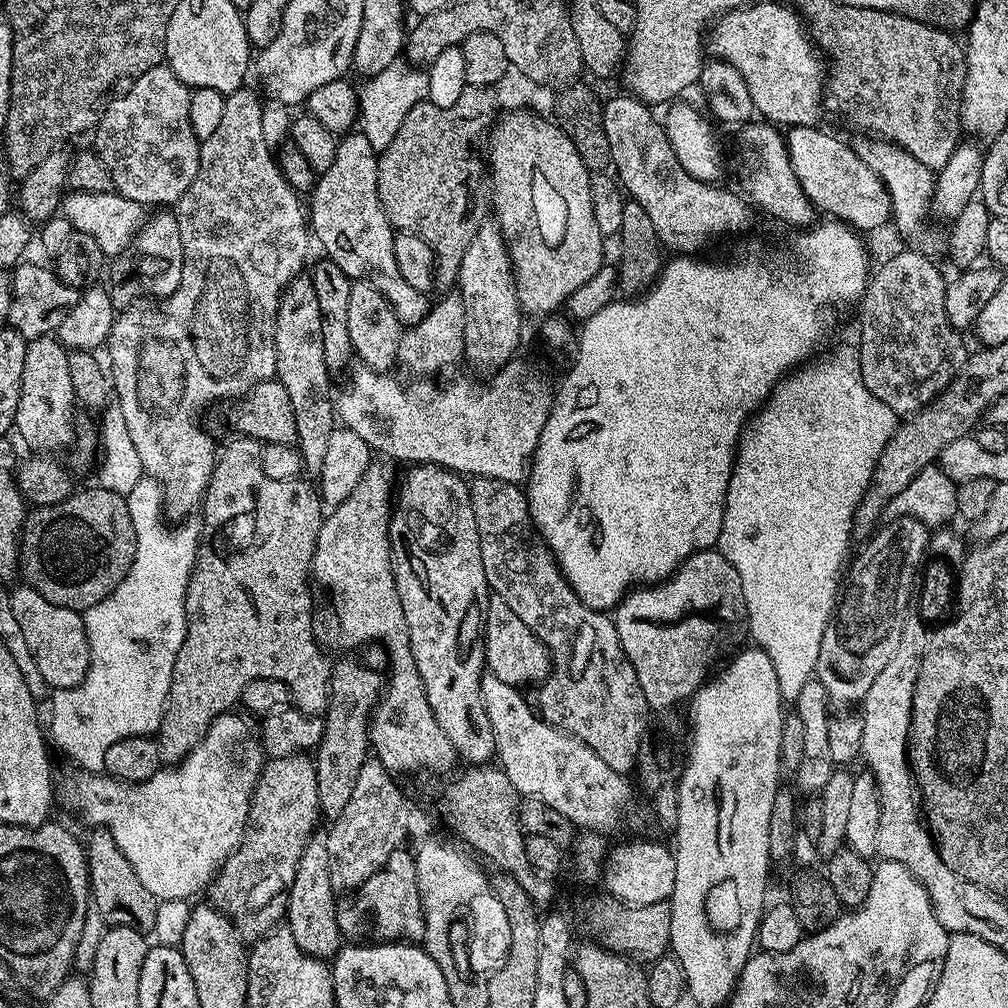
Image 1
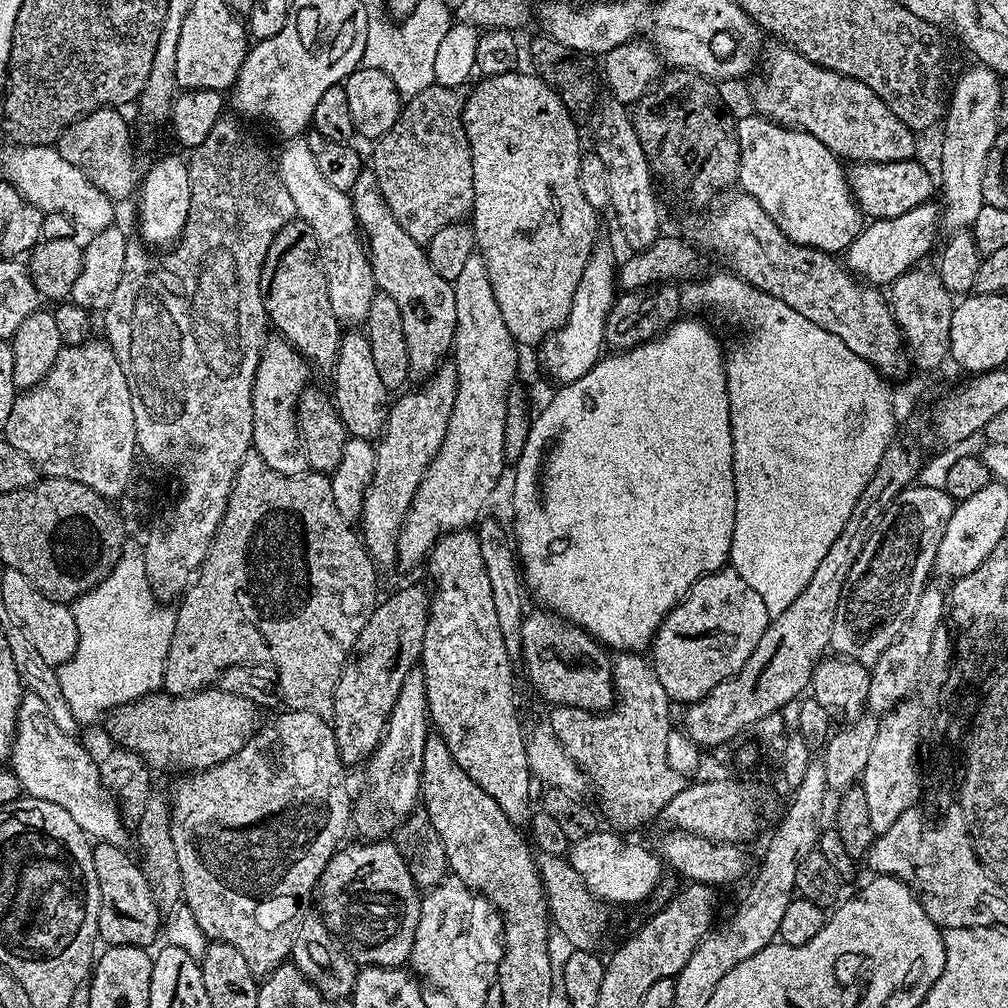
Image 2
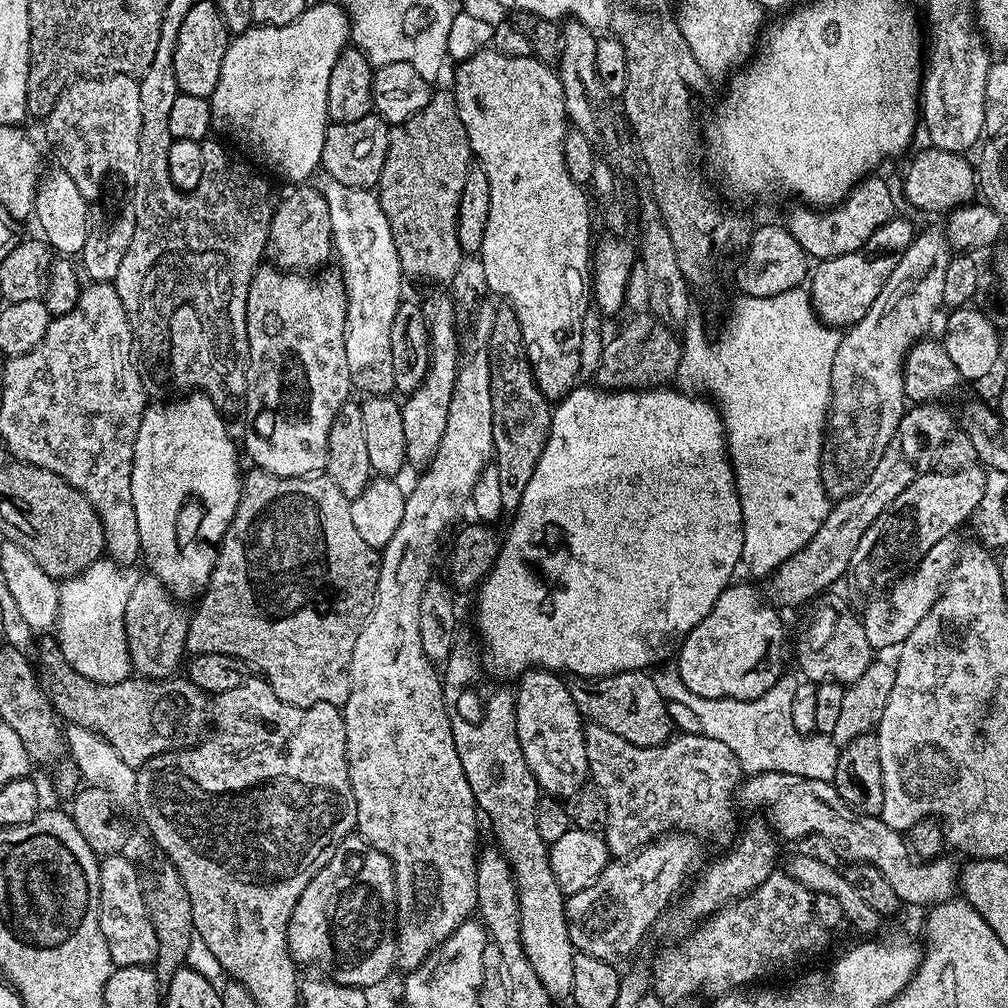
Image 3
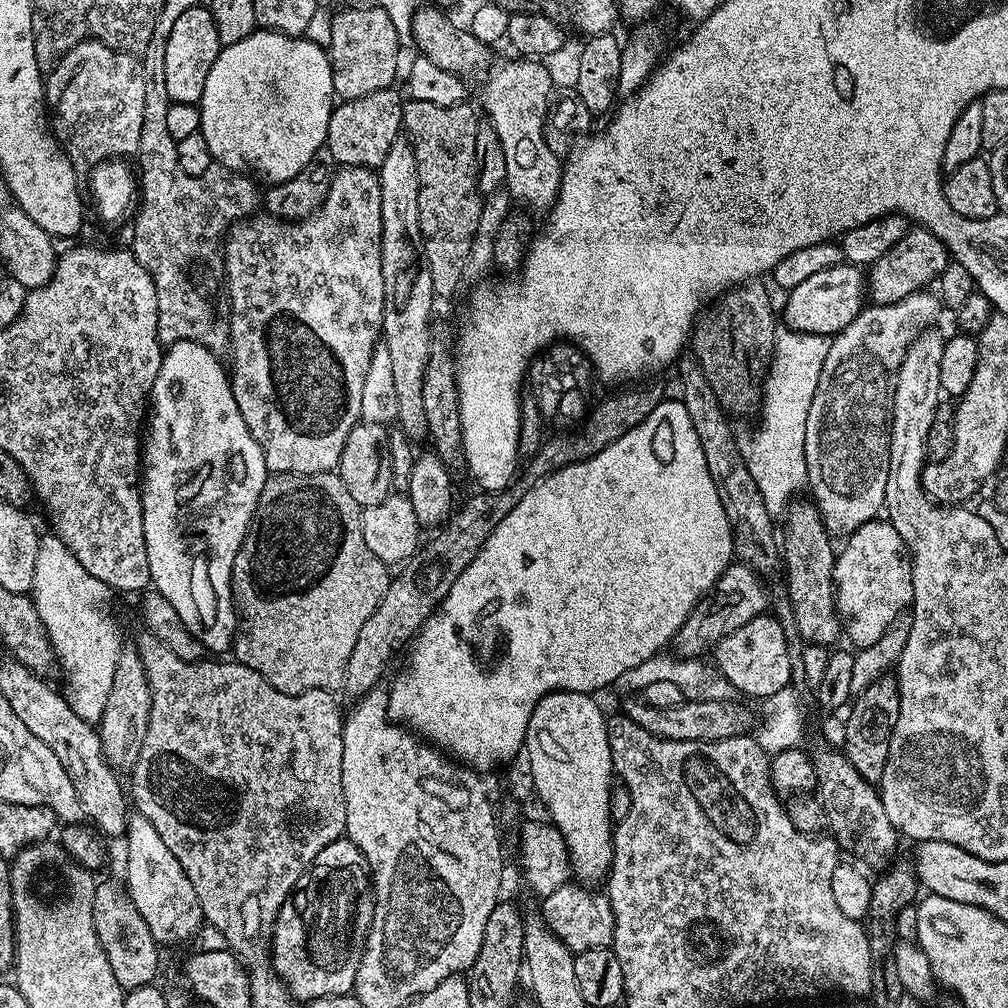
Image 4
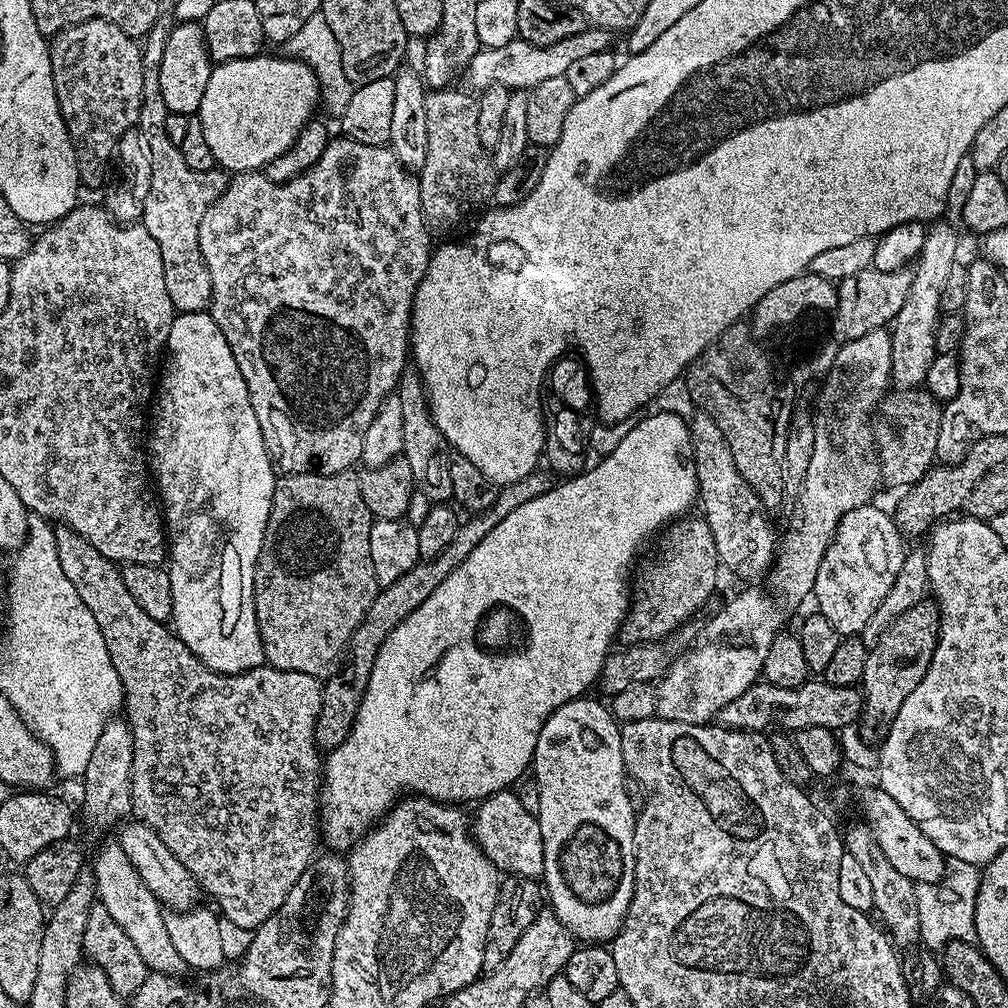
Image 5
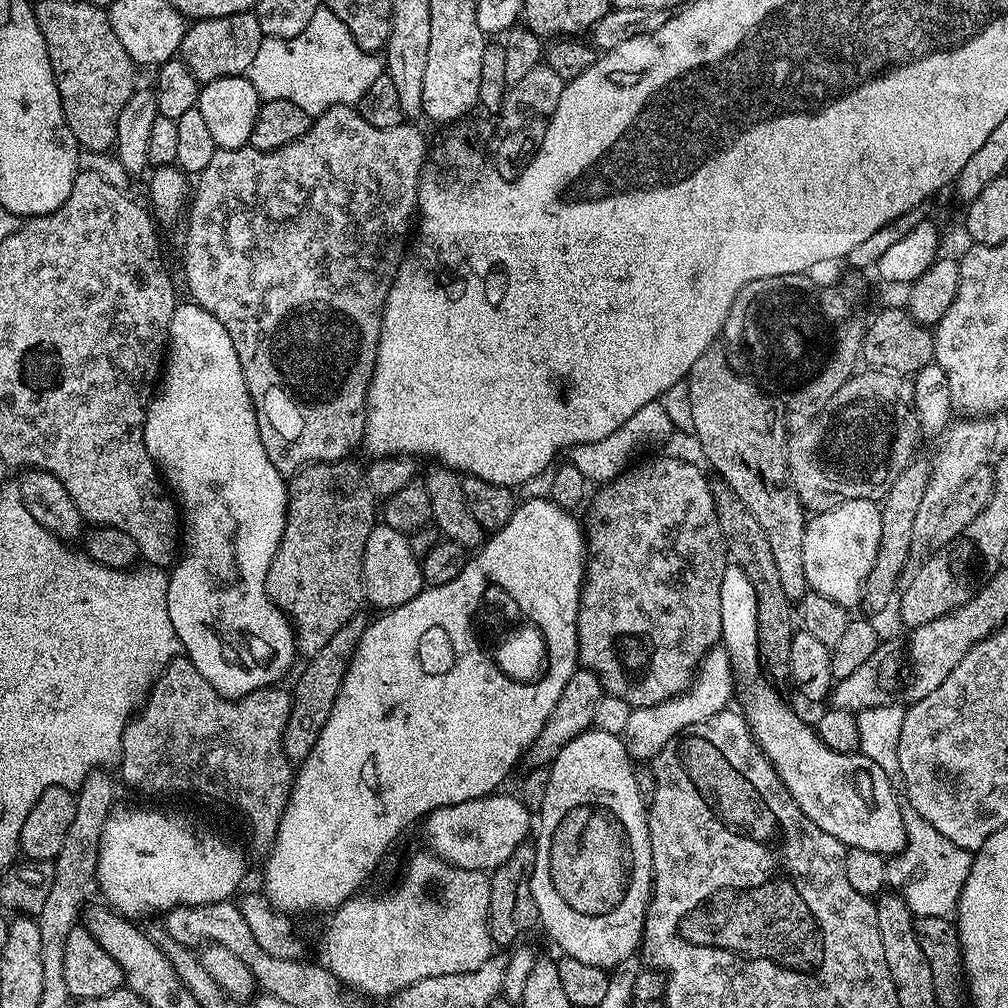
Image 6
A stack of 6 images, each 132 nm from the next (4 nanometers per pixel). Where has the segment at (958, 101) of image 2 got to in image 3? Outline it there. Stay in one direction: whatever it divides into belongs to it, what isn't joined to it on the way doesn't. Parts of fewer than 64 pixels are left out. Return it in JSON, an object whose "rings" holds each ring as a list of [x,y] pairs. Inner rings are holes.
{"rings":[[[932,228],[929,232],[913,235],[912,245],[906,250],[906,254],[902,258],[902,262],[898,262],[898,266],[894,266],[894,274],[890,274],[890,278],[886,282],[886,286],[882,286],[882,294],[878,294],[878,298],[874,298],[874,306],[870,306],[870,310],[857,324],[852,325],[840,337],[840,345],[838,346],[838,354],[834,354],[834,366],[832,367],[832,377],[830,378],[830,386],[832,387],[832,397],[828,403],[828,418],[824,430],[824,444],[820,447],[820,473],[822,474],[822,486],[826,490],[826,494],[833,500],[838,501],[846,498],[850,494],[857,492],[868,479],[876,466],[878,460],[882,458],[882,454],[886,450],[886,446],[890,446],[890,438],[894,434],[894,430],[898,430],[898,422],[904,417],[906,411],[906,397],[904,395],[904,358],[909,348],[918,340],[923,340],[929,335],[928,327],[932,324],[932,319],[936,316],[936,311],[942,308],[944,299],[942,298],[942,289],[944,280],[946,279],[946,266],[950,259],[950,245],[947,235],[943,231],[940,232],[936,228]]]}

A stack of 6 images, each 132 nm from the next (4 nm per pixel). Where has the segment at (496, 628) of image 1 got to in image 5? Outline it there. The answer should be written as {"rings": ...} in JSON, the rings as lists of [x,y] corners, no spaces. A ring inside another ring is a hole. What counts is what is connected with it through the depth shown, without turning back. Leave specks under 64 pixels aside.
{"rings":[[[820,678],[809,679],[796,688],[783,688],[767,682],[757,682],[748,687],[746,694],[738,694],[738,698],[734,698],[734,702],[730,702],[730,706],[722,706],[718,720],[725,728],[736,728],[740,732],[755,732],[757,734],[763,733],[765,730],[783,730],[789,734],[794,734],[806,726],[822,726],[833,730],[843,730],[859,721],[863,706],[864,697],[861,689],[856,686],[851,688],[830,686]]]}

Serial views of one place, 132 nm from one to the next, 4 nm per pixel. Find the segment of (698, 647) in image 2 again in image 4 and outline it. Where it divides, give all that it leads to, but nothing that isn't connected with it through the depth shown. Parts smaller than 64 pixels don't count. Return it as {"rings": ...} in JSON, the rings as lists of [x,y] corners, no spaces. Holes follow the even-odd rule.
{"rings":[[[765,614],[746,622],[734,634],[722,638],[714,649],[714,668],[728,679],[741,697],[765,698],[791,685],[791,668],[786,635],[775,615]]]}

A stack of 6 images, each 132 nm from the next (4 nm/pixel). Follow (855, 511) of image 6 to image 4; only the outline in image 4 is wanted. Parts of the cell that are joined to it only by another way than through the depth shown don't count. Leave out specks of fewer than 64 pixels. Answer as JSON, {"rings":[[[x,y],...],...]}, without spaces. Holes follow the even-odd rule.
{"rings":[[[887,519],[866,522],[843,541],[844,549],[836,552],[832,581],[836,583],[836,611],[840,614],[843,631],[856,643],[857,649],[874,646],[891,624],[909,611],[912,602],[912,558],[904,539]]]}

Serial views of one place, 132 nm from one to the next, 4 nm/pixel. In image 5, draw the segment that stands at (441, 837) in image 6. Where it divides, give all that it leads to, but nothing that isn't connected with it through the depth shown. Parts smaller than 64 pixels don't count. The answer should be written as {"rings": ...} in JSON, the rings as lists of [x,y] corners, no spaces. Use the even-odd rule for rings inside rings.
{"rings":[[[505,790],[479,801],[474,816],[474,839],[486,858],[509,877],[523,877],[535,881],[544,874],[544,851],[542,830],[537,816],[522,806],[515,791]]]}

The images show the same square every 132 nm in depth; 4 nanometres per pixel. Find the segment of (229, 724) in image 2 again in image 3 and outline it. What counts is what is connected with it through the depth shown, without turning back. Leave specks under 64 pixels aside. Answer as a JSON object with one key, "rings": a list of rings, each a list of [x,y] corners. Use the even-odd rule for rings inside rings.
{"rings":[[[55,639],[41,640],[44,641],[40,644],[40,653],[36,658],[34,656],[34,660],[38,665],[38,675],[44,693],[47,694],[57,717],[68,724],[82,726],[98,734],[106,742],[110,742],[110,746],[118,750],[126,766],[139,770],[146,762],[150,762],[156,756],[161,756],[163,752],[183,750],[195,745],[205,735],[210,724],[210,700],[201,688],[194,686],[186,678],[181,679],[180,688],[175,684],[177,681],[172,678],[166,680],[129,678],[113,684],[99,684],[72,669]]]}

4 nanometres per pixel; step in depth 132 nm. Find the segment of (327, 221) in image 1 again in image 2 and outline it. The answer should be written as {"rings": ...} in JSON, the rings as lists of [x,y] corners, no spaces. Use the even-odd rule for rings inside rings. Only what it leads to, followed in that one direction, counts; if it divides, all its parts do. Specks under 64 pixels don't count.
{"rings":[[[371,170],[361,171],[350,189],[350,195],[352,209],[366,241],[366,251],[372,262],[377,289],[383,295],[394,298],[398,312],[402,314],[402,334],[406,334],[408,367],[413,373],[431,374],[452,351],[452,339],[456,333],[453,281],[442,278],[442,274],[430,266],[427,251],[422,247],[421,241],[419,244],[412,237],[415,235],[402,227],[394,214],[390,214]]]}

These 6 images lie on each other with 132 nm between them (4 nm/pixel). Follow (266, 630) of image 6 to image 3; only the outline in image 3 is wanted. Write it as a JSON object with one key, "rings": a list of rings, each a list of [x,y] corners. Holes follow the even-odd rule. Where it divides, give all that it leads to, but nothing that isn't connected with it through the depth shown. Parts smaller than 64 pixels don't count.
{"rings":[[[192,390],[181,400],[172,400],[169,404],[149,403],[144,410],[144,417],[138,426],[138,438],[134,442],[134,462],[132,463],[132,481],[130,482],[130,490],[134,498],[134,514],[138,518],[138,538],[140,539],[140,554],[143,563],[148,563],[147,571],[151,575],[157,576],[165,586],[171,591],[172,595],[183,600],[199,597],[207,588],[212,571],[216,565],[216,556],[221,543],[224,541],[224,535],[228,532],[230,522],[234,518],[234,514],[238,510],[238,502],[240,501],[240,489],[242,487],[242,471],[240,472],[240,460],[236,457],[236,448],[238,452],[238,444],[232,441],[232,436],[228,433],[228,428],[224,425],[224,420],[220,417],[221,409],[211,396],[199,391]]]}

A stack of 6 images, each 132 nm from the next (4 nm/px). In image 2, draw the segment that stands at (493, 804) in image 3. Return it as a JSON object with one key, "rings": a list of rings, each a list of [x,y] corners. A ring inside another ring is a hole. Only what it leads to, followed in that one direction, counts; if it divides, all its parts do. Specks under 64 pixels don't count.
{"rings":[[[472,530],[447,532],[428,553],[426,569],[436,576],[436,592],[431,593],[428,605],[426,632],[422,638],[419,665],[428,686],[428,714],[431,723],[446,742],[454,762],[502,806],[502,814],[517,826],[530,820],[528,791],[534,785],[532,771],[528,769],[526,734],[520,726],[520,714],[516,710],[516,688],[512,685],[513,657],[508,655],[502,638],[502,626],[498,626],[498,614],[494,610],[494,590],[490,590],[490,574],[486,574],[486,562],[482,562],[482,546],[479,535]]]}

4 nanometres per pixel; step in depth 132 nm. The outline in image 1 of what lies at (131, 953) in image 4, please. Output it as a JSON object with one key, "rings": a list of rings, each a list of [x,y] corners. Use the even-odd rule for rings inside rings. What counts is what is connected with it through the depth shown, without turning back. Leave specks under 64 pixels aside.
{"rings":[[[93,827],[86,836],[88,854],[88,887],[90,900],[95,911],[99,912],[105,925],[117,928],[130,926],[134,930],[148,934],[155,926],[155,914],[158,901],[142,886],[138,874],[134,874],[134,866],[126,862],[126,854],[118,850],[118,842],[114,842],[114,834],[105,828]]]}

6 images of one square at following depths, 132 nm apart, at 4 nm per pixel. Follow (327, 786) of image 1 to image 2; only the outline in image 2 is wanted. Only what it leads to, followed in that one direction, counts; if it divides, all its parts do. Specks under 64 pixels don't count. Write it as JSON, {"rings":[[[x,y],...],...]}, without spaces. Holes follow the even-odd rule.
{"rings":[[[412,584],[409,588],[400,588],[393,596],[388,596],[377,603],[370,614],[366,626],[362,626],[362,634],[358,634],[358,642],[350,653],[348,664],[342,670],[338,686],[334,690],[334,706],[330,723],[332,733],[338,742],[338,754],[345,766],[363,765],[371,757],[388,727],[388,719],[394,710],[394,702],[402,690],[402,682],[406,682],[406,674],[417,667],[422,638],[426,632],[428,621],[428,605],[430,603],[429,589],[419,588]]]}

